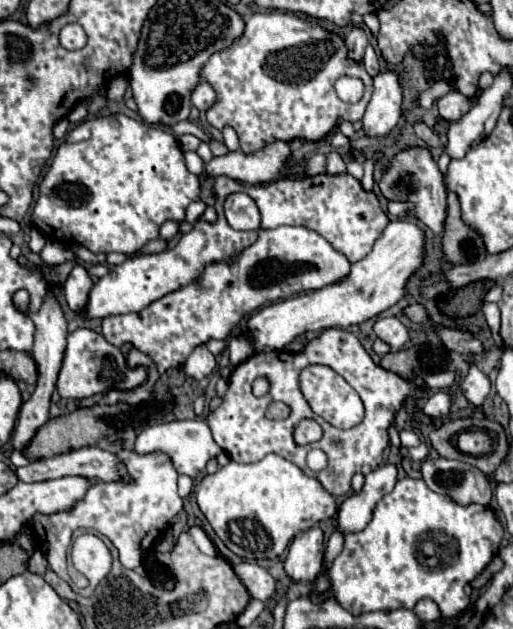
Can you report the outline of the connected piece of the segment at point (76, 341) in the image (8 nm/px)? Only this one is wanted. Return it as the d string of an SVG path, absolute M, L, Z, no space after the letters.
M78 328L72 334L68 334L68 346L62 362L62 370L56 382L56 388L62 398L88 398L100 392L108 390L130 390L136 388L146 380L146 370L144 368L128 368L120 348L112 346L110 342L104 340L102 334L88 330L88 328Z

